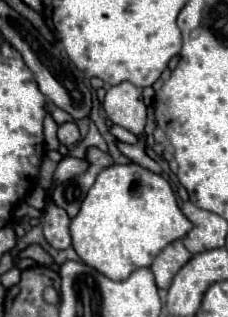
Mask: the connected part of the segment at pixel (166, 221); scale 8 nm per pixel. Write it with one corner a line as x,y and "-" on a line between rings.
114,164
104,168
94,186
90,188
88,196
82,202
80,212
70,222
70,236
76,254
82,258
84,264
96,268
100,274
108,276
110,280
126,280
134,270
150,266
152,260
174,240
180,240
192,222
182,214
172,186
158,174
138,166
138,164

